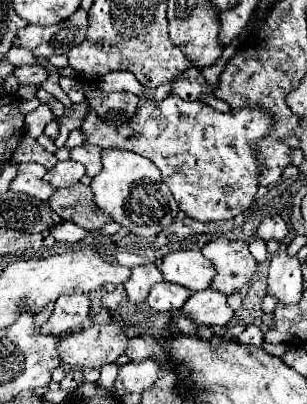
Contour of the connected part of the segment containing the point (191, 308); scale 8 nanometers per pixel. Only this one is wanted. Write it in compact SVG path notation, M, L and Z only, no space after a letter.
M212 288L194 292L182 310L194 322L206 326L228 326L234 318L234 310L228 306L226 294Z

